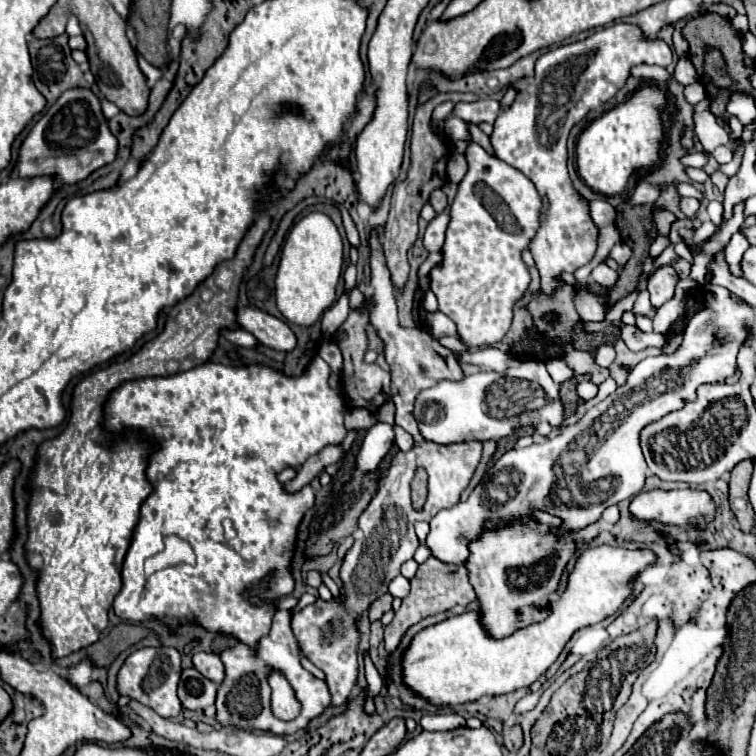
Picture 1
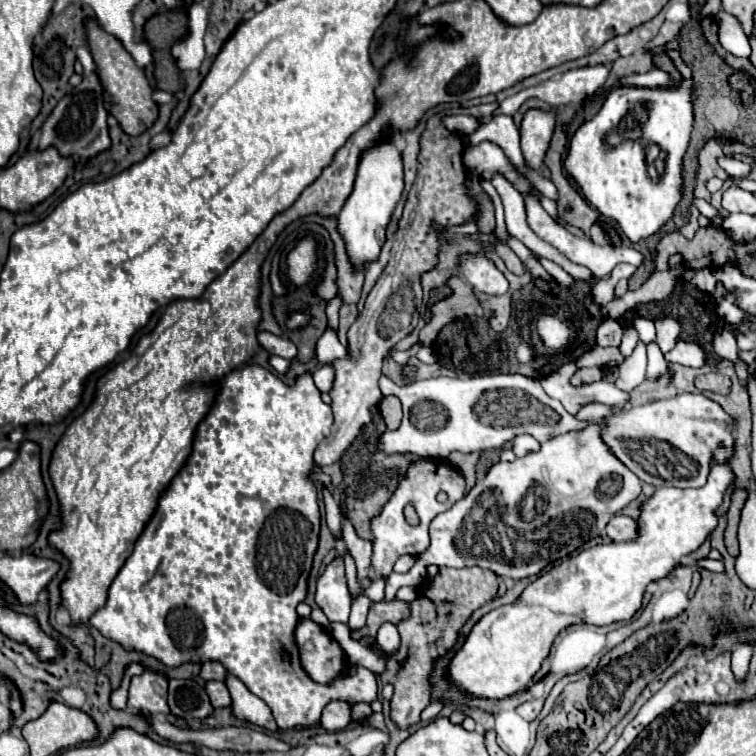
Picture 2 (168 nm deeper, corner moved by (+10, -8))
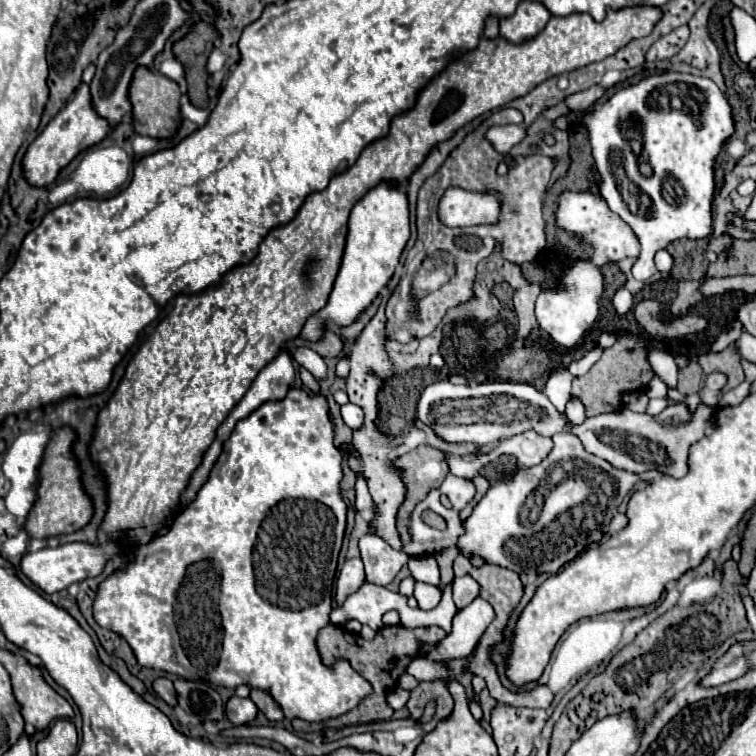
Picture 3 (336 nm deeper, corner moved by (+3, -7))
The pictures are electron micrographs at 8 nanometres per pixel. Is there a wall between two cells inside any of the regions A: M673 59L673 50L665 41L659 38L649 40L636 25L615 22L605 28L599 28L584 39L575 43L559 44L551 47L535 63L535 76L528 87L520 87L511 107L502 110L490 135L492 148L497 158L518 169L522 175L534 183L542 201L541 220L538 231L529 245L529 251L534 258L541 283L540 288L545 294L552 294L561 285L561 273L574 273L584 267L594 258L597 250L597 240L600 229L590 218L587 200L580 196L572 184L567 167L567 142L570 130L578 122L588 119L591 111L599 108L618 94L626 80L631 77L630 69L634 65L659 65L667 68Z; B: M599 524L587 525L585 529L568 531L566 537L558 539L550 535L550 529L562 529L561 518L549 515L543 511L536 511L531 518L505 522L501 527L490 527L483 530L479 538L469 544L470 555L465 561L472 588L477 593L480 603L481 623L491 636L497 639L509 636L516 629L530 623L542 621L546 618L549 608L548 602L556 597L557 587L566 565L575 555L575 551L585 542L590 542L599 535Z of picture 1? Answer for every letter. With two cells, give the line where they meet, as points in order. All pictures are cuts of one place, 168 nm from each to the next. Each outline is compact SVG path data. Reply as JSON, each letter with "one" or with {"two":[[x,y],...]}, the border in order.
{"A":"one","B":"one"}

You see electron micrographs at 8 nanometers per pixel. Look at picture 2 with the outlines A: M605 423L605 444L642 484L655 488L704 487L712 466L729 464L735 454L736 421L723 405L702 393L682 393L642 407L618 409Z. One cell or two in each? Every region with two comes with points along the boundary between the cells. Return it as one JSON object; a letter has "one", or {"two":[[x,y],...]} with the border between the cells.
{"A":"one"}

